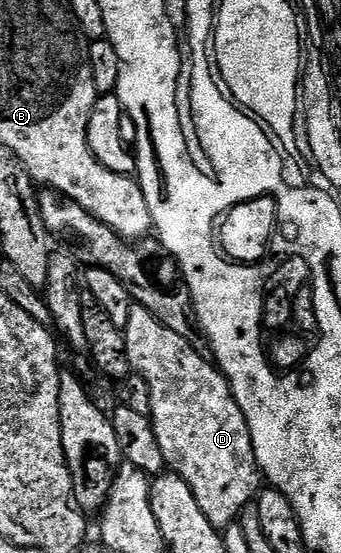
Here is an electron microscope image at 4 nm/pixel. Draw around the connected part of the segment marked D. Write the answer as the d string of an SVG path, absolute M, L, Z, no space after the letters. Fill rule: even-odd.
M134 306L124 334L126 355L131 368L146 379L151 389L154 432L160 441L160 449L164 449L167 464L190 486L196 503L214 527L229 529L235 526L244 508L255 502L263 486L264 476L261 467L258 466L248 421L234 399L229 381L209 358L206 360L202 356L203 352L199 348L184 341L180 333L172 333L172 329L165 327L148 309Z

